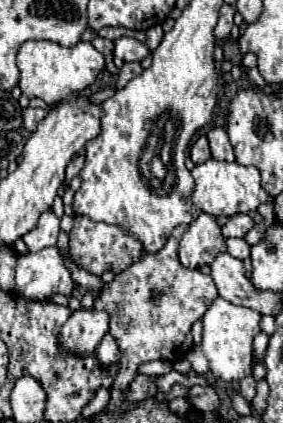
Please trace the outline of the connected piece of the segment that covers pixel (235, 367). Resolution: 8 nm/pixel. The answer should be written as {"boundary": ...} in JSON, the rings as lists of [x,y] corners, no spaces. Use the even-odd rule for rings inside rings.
{"boundary":[[[216,298],[202,316],[202,350],[210,362],[210,372],[224,382],[238,382],[252,372],[252,340],[260,334],[262,314],[244,306],[234,306],[224,298]]]}

